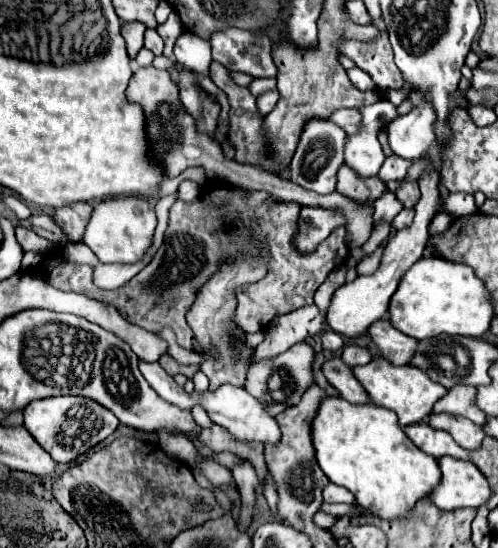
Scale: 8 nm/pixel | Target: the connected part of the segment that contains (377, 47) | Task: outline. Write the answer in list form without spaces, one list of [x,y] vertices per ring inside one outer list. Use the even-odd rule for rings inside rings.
[[[381,32],[371,42],[360,42],[359,40],[342,40],[337,46],[341,54],[347,54],[361,70],[365,70],[377,88],[391,90],[401,88],[401,72],[397,70],[393,62],[393,50],[389,46],[387,32]]]

